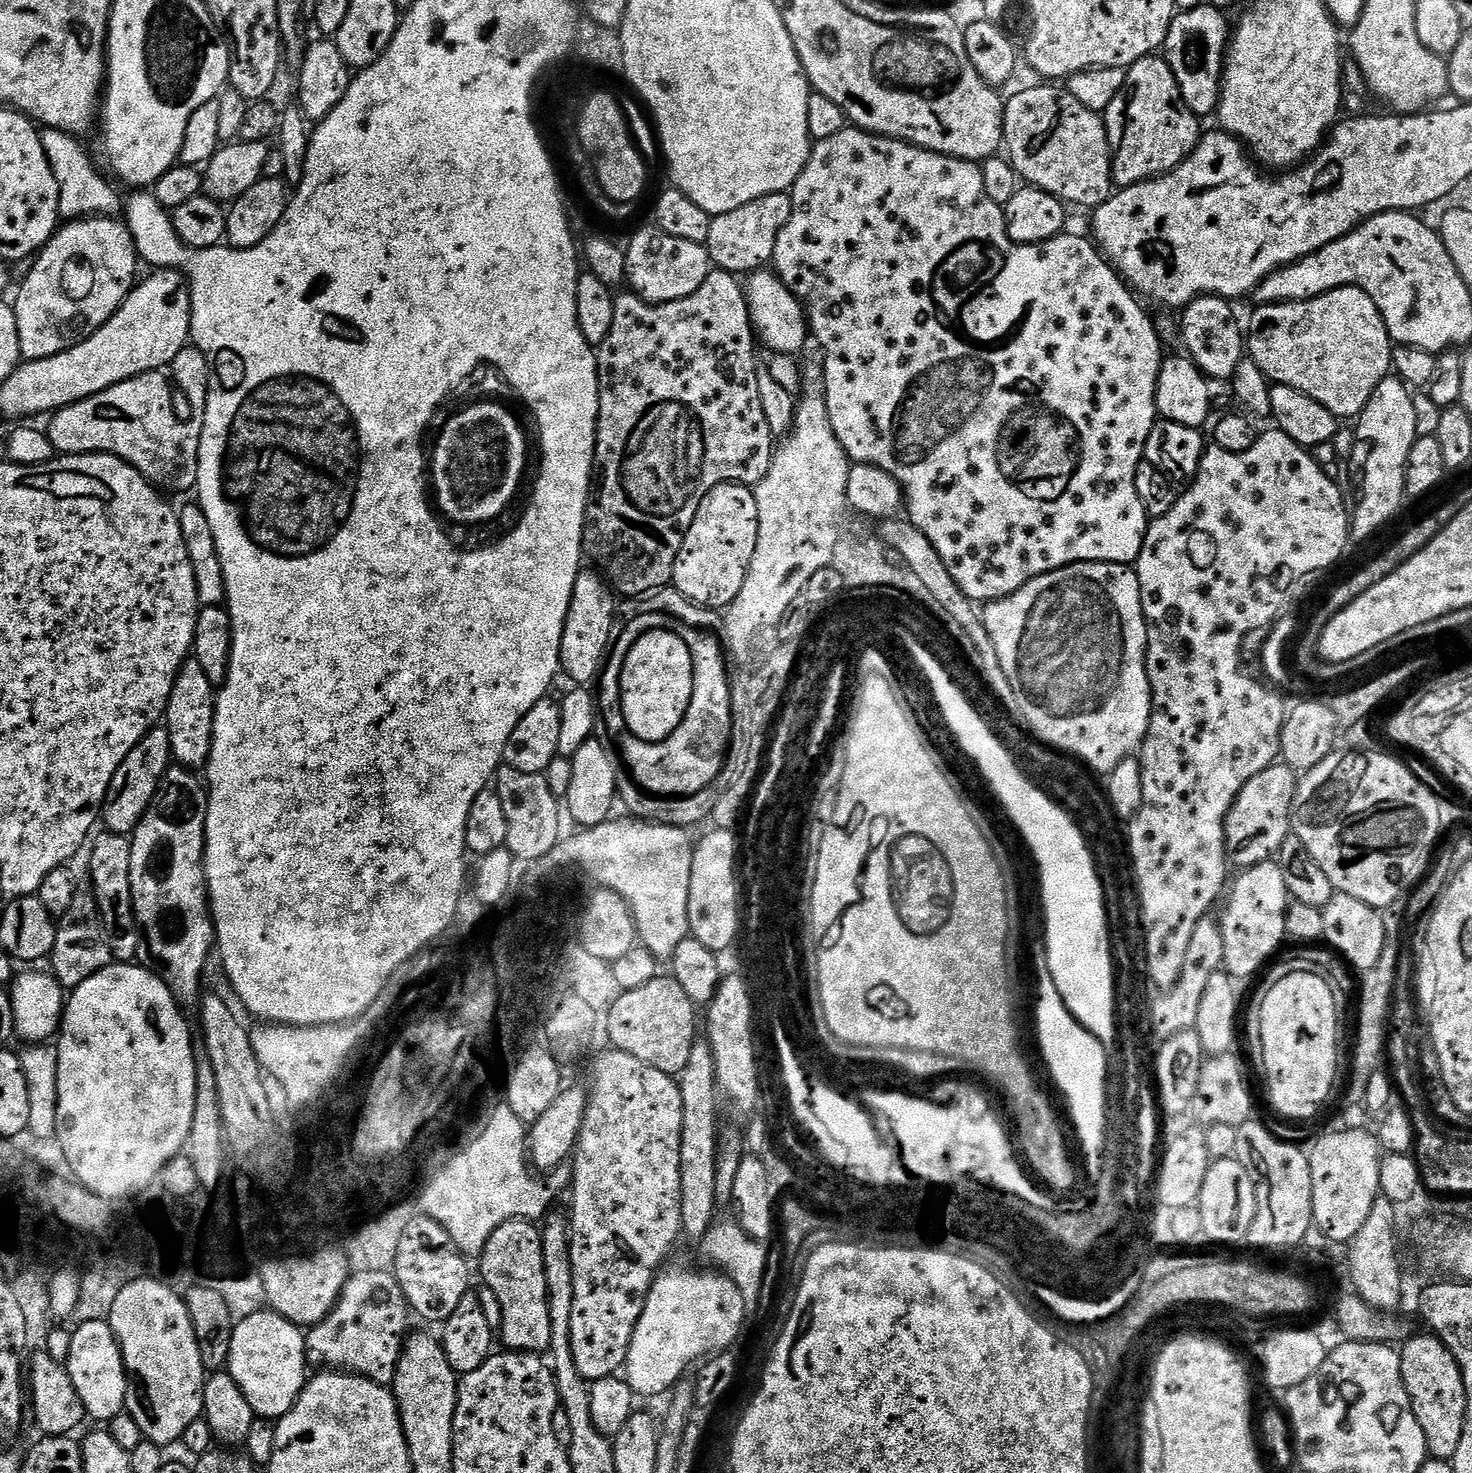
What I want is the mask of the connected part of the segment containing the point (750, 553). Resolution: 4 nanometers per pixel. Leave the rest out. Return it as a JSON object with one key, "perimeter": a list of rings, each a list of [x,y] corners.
{"perimeter":[[[720,484],[710,490],[706,498],[702,498],[702,506],[698,506],[698,514],[694,514],[694,522],[674,562],[672,584],[696,605],[717,610],[727,609],[734,598],[738,598],[742,582],[746,582],[748,567],[754,558],[754,546],[758,546],[758,502],[755,491],[743,484]]]}

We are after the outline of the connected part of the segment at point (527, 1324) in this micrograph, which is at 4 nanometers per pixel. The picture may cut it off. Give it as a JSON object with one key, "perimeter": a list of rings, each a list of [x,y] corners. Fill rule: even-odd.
{"perimeter":[[[508,1220],[486,1242],[478,1257],[480,1276],[485,1289],[493,1292],[501,1306],[501,1324],[498,1336],[504,1339],[503,1347],[513,1352],[547,1353],[550,1349],[550,1306],[546,1294],[546,1266],[542,1262],[540,1228],[530,1220]]]}

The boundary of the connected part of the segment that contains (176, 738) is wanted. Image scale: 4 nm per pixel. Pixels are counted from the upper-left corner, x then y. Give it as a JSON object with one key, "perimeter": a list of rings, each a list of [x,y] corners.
{"perimeter":[[[195,658],[184,661],[180,673],[176,676],[174,690],[170,690],[166,727],[170,734],[172,758],[177,765],[189,770],[200,770],[208,763],[208,755],[212,749],[214,734],[214,718],[216,717],[216,696],[214,687],[206,678],[205,671]]]}

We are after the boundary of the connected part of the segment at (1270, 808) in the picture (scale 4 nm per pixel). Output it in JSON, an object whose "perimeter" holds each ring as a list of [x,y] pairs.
{"perimeter":[[[1277,762],[1242,786],[1224,823],[1224,850],[1227,859],[1237,864],[1237,869],[1252,868],[1263,860],[1273,859],[1280,851],[1292,830],[1292,803],[1297,783],[1297,773],[1287,764]]]}

